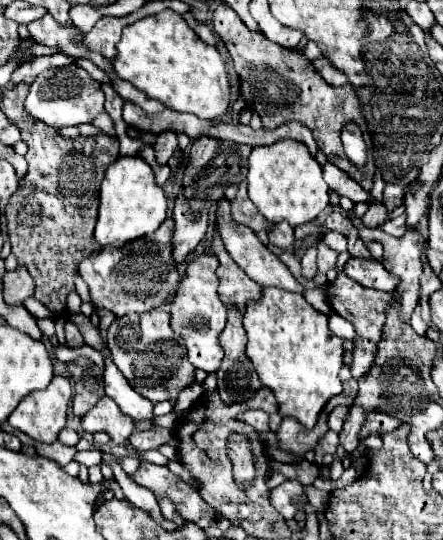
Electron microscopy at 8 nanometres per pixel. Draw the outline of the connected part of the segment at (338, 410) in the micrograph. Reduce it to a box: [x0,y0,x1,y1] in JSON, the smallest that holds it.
[327,405,347,431]

